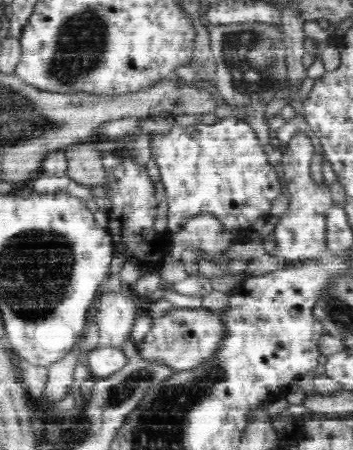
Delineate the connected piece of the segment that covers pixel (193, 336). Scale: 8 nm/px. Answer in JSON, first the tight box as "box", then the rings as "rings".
{"box":[137,307,226,373],"rings":[[[202,307],[174,308],[165,316],[154,319],[150,332],[147,332],[147,335],[137,343],[138,352],[142,359],[168,365],[176,373],[189,371],[216,354],[216,350],[220,348],[226,336],[224,326],[225,321],[219,311]]]}

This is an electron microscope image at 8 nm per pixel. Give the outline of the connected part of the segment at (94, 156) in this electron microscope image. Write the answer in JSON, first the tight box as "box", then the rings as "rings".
{"box":[64,141,107,188],"rings":[[[95,141],[76,143],[64,148],[66,151],[66,175],[79,184],[106,188],[107,169],[102,165],[103,154],[94,147]]]}

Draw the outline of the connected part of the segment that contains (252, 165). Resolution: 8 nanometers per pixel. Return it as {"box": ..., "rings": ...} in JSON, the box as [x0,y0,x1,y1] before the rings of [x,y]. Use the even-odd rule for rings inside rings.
{"box":[151,116,283,234],"rings":[[[230,116],[228,118],[224,118],[224,120],[220,120],[214,124],[205,125],[205,124],[197,124],[190,126],[181,126],[177,123],[171,128],[168,134],[155,134],[153,133],[153,137],[151,138],[151,149],[152,149],[152,158],[155,160],[158,165],[158,169],[160,169],[160,177],[162,183],[164,183],[164,189],[167,194],[168,200],[168,226],[167,228],[173,233],[178,232],[185,224],[189,218],[195,217],[197,214],[202,213],[210,213],[212,215],[216,215],[220,221],[222,221],[222,225],[224,225],[224,229],[226,231],[232,231],[233,233],[242,234],[245,229],[250,228],[253,222],[256,222],[259,218],[270,215],[270,206],[272,206],[272,200],[274,200],[283,189],[283,182],[281,179],[281,172],[278,168],[274,168],[272,164],[268,161],[266,157],[266,152],[264,151],[264,147],[260,144],[260,140],[256,137],[256,133],[254,129],[246,123],[244,120],[240,120],[240,118],[236,116]]]}

